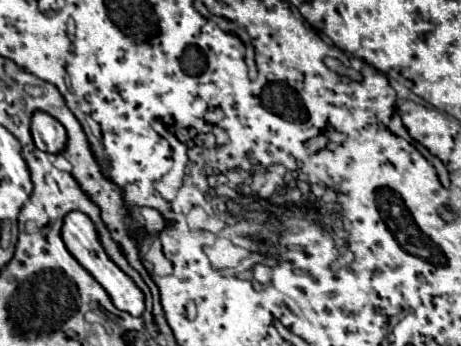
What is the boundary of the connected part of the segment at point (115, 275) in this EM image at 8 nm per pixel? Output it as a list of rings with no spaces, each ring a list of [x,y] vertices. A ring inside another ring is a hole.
[[[69,212],[65,216],[65,224],[63,224],[63,242],[67,246],[67,250],[77,258],[77,262],[107,290],[107,294],[111,296],[113,304],[119,310],[127,310],[131,316],[141,316],[145,310],[145,296],[139,290],[139,286],[107,256],[107,252],[103,250],[103,244],[99,240],[97,228],[91,222],[91,218],[83,212]]]

